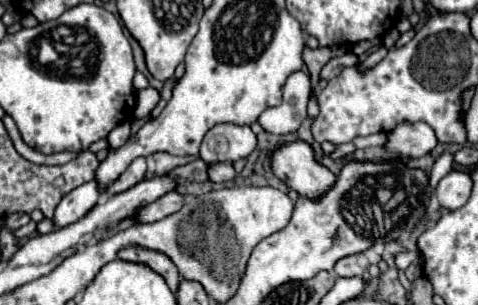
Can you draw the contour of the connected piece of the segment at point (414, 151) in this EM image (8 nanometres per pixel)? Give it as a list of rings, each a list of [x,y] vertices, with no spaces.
[[[425,122],[399,124],[393,132],[387,132],[387,150],[393,150],[403,158],[425,156],[435,146],[437,146],[435,130]]]

